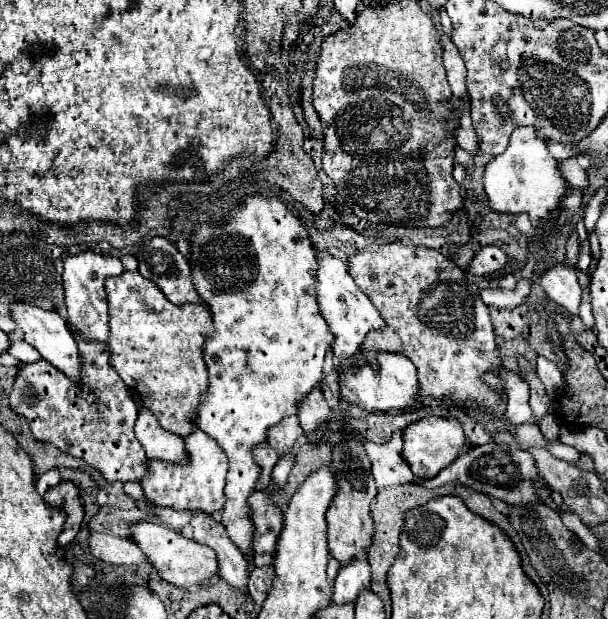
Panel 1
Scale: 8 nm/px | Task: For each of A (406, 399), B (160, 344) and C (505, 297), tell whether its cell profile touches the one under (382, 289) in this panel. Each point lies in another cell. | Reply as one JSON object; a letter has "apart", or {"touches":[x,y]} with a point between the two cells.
{"A":{"touches":[398,354]},"B":"apart","C":{"touches":[481,299]}}

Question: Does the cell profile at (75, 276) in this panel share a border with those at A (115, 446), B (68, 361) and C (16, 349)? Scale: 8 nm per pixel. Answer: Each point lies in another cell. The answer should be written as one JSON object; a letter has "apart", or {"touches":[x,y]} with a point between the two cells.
{"A":{"touches":[88,339]},"B":{"touches":[68,325]},"C":"apart"}

